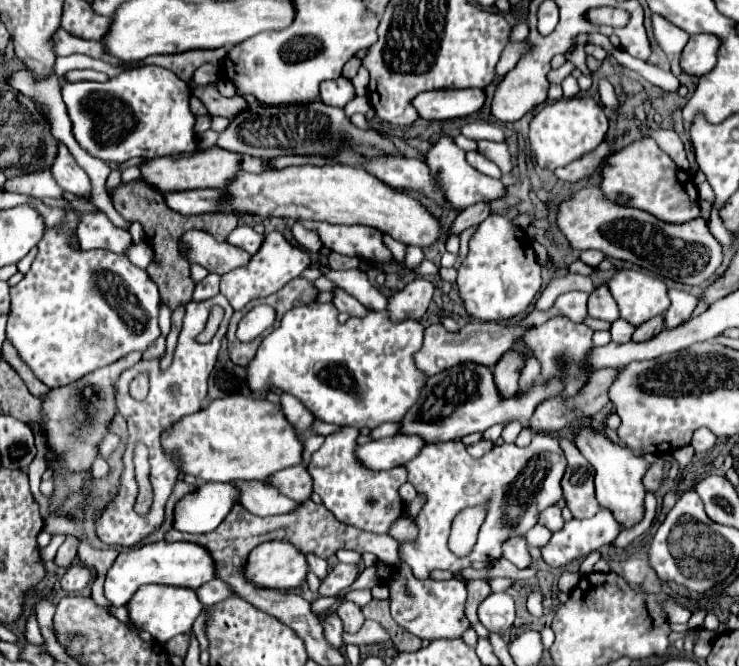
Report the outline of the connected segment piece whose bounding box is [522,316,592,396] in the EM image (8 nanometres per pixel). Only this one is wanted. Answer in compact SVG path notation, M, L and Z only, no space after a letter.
M558 316L542 326L528 330L522 340L526 348L540 360L544 380L550 376L566 378L566 390L562 392L562 396L576 394L576 390L586 382L588 376L584 372L584 356L592 348L592 330L586 324L576 324L564 316Z

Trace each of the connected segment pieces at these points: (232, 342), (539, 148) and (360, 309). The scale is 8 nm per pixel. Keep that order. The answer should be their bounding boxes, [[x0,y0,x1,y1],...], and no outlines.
[[226,310,260,366],[530,98,608,170],[332,286,368,316]]

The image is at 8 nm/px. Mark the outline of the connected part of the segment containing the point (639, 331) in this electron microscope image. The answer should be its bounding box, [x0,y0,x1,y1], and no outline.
[632,316,664,342]

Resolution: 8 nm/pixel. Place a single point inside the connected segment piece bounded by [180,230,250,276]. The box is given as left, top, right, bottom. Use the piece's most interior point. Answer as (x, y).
(219, 257)

